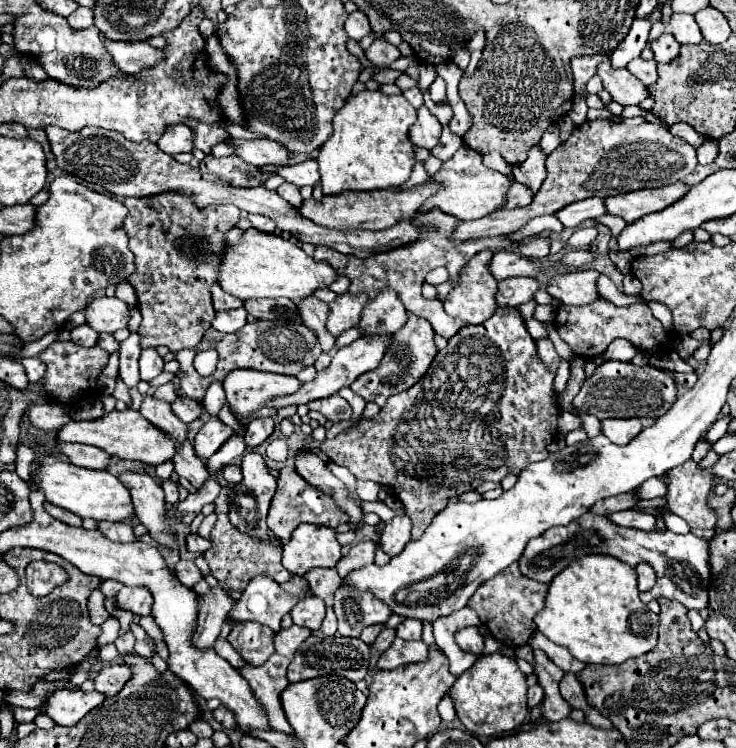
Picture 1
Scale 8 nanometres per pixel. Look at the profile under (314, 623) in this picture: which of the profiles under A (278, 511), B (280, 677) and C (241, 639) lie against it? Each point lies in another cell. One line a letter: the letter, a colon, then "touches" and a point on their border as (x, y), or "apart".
A: apart
B: apart
C: apart

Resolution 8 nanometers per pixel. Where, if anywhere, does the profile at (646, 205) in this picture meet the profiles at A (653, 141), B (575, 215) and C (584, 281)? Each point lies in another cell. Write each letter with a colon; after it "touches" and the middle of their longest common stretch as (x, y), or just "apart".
A: touches (645, 188)
B: touches (605, 206)
C: apart

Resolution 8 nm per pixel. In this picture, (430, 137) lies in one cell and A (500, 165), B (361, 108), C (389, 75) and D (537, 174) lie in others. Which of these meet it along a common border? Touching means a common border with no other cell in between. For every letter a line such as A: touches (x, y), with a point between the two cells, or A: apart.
A: apart
B: touches (410, 127)
C: apart
D: apart

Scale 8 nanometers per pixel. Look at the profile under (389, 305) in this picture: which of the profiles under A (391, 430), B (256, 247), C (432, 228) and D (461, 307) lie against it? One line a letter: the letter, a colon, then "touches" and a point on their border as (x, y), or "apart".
A: apart
B: apart
C: touches (378, 294)
D: apart

